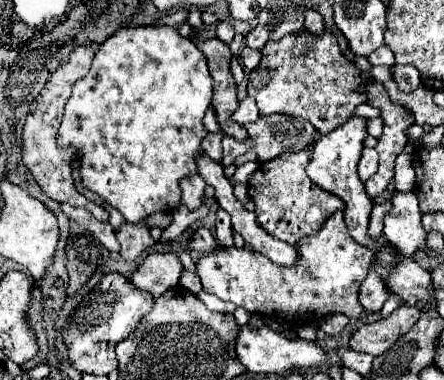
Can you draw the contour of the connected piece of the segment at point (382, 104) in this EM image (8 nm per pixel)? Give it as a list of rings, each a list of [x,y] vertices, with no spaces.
[[[379,81],[375,83],[367,83],[365,87],[367,91],[367,103],[375,105],[381,109],[381,117],[385,121],[385,129],[383,129],[383,135],[379,137],[379,143],[377,143],[377,153],[379,153],[379,171],[365,181],[365,189],[367,189],[367,195],[371,199],[375,199],[377,195],[381,195],[389,181],[393,179],[393,165],[395,165],[395,159],[397,155],[403,151],[405,143],[407,143],[407,137],[405,137],[405,129],[409,125],[413,125],[413,117],[407,115],[407,109],[399,103],[393,103],[389,99],[389,95],[385,93],[383,85]]]

